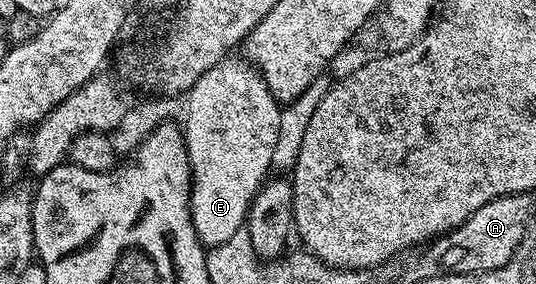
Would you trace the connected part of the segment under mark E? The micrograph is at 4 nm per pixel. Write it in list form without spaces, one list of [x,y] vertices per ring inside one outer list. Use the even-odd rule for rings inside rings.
[[[237,56],[207,70],[185,100],[183,129],[191,168],[191,221],[199,240],[212,248],[244,227],[248,206],[266,181],[275,156],[282,109],[259,69]]]

